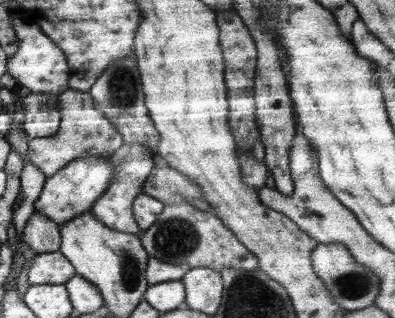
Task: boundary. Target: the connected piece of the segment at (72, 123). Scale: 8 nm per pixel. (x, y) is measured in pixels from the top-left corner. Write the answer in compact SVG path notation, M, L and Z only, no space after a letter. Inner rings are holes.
M70 87L59 94L59 99L61 99L61 119L63 119L61 121L61 132L55 133L53 136L33 138L28 141L27 156L29 156L29 161L36 165L46 176L56 175L62 167L64 168L74 159L78 159L86 151L90 155L108 157L123 145L123 136L117 132L116 127L105 117L105 113L96 108L96 101L88 91L74 90Z

